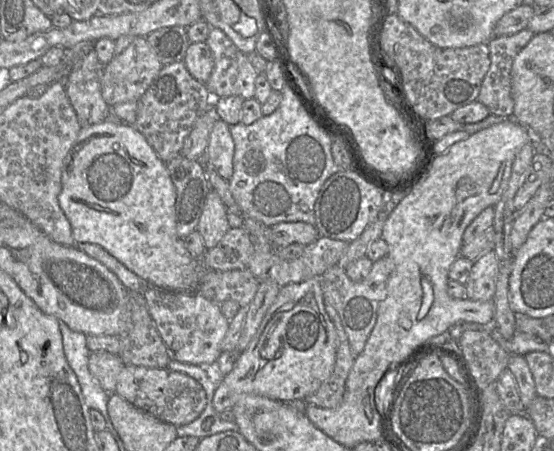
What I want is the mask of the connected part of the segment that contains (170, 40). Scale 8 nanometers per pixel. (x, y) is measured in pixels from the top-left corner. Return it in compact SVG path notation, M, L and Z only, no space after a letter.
M182 26L160 28L148 34L146 40L163 66L184 61L191 44L187 28Z

